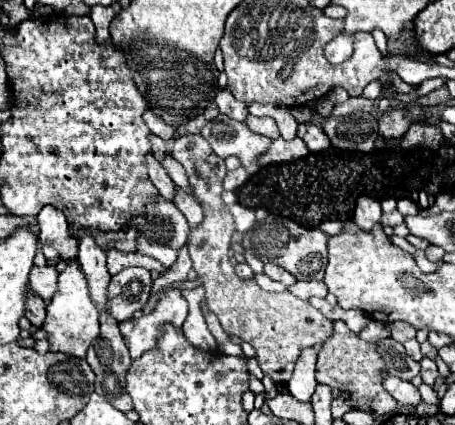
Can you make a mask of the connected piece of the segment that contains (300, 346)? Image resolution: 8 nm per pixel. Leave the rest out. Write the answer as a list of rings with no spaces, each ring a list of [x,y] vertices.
[[[200,134],[178,136],[172,144],[172,156],[184,166],[190,188],[204,210],[204,220],[196,228],[190,228],[186,246],[194,270],[202,278],[208,310],[216,314],[228,336],[236,336],[242,342],[252,344],[256,350],[256,360],[266,376],[270,376],[274,382],[288,382],[302,350],[324,344],[334,332],[334,322],[324,318],[322,312],[312,308],[306,300],[292,296],[290,292],[266,292],[256,284],[256,280],[242,280],[236,276],[228,256],[236,228],[234,218],[222,200],[222,182],[226,176],[224,160],[210,150],[210,144]]]

